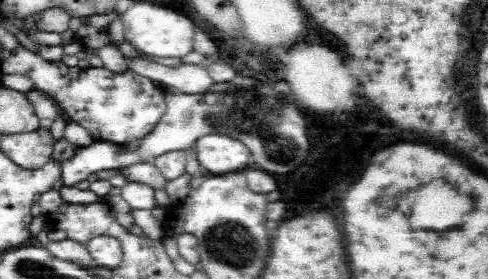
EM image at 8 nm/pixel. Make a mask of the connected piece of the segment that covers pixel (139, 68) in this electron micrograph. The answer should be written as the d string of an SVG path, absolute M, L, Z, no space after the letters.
M129 60L129 68L135 74L143 74L153 82L161 82L165 88L179 90L181 94L205 94L209 86L213 86L213 78L207 72L205 62L201 64L179 64L179 66L163 66L155 62Z

